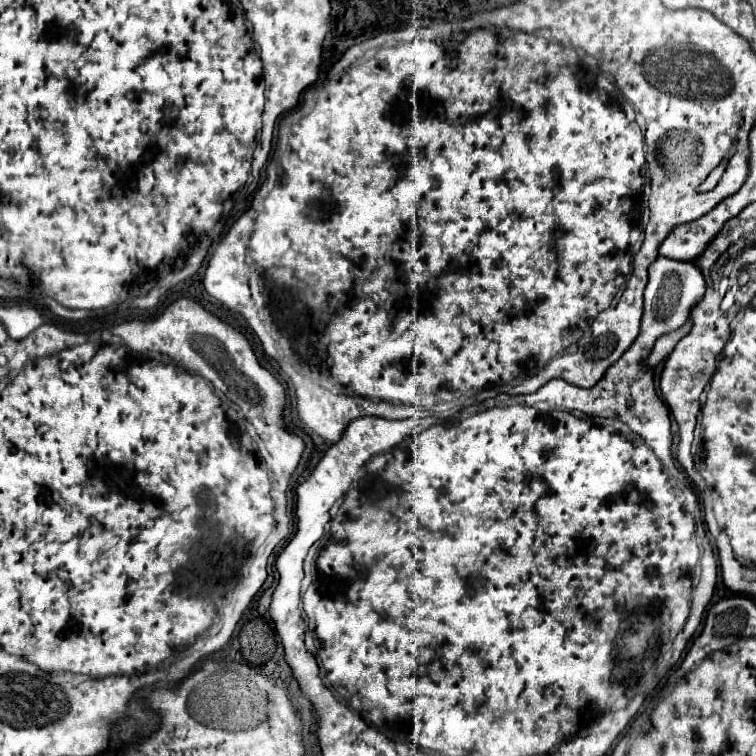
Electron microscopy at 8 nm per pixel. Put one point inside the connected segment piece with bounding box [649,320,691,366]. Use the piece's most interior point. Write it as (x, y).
(665, 344)

